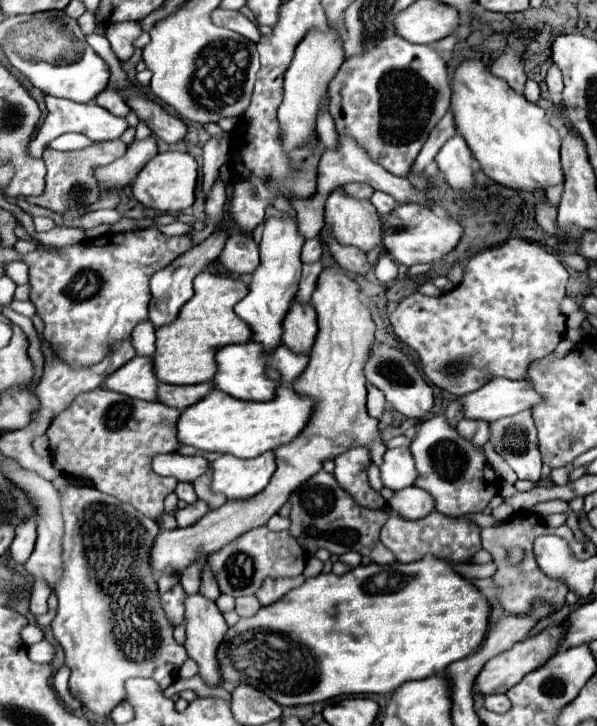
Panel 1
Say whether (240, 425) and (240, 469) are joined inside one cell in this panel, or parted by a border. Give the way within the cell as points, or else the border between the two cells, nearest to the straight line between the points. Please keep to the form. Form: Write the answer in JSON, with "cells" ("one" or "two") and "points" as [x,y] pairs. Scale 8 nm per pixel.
{"cells":"two","points":[[221,455],[227,453],[236,456],[240,459],[253,459],[257,458],[257,456],[261,456],[261,454],[267,453],[269,450],[274,451]]}

